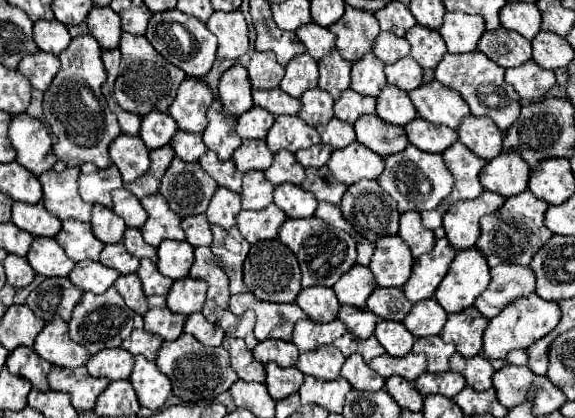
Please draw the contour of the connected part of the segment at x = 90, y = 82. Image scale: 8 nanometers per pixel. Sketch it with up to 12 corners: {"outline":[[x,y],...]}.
{"outline":[[91,35],[73,37],[43,115],[65,165],[113,163],[121,135]]}

